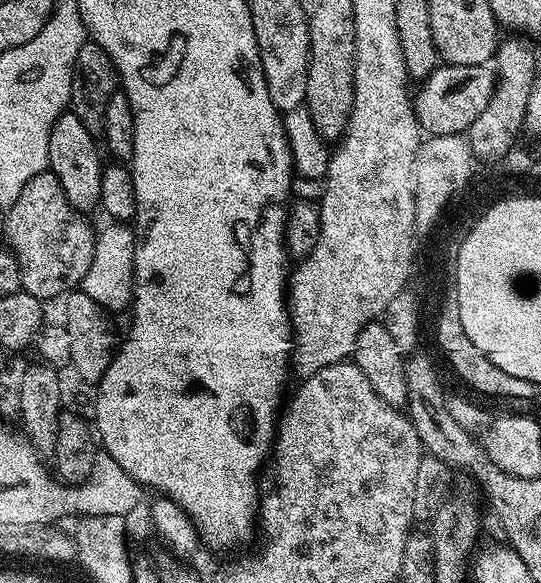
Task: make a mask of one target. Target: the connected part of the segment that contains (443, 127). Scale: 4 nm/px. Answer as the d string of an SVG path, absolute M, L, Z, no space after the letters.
M441 63L425 80L419 81L411 97L412 110L420 123L420 131L429 136L459 136L486 110L496 89L496 69L491 63L462 66Z

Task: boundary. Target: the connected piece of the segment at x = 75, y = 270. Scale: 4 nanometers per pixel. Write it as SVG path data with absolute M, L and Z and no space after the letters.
M51 170L39 172L18 194L16 203L7 209L3 243L20 264L20 287L41 302L55 296L64 298L83 285L94 258L97 233L88 225L89 217L78 211L66 198L62 182Z

